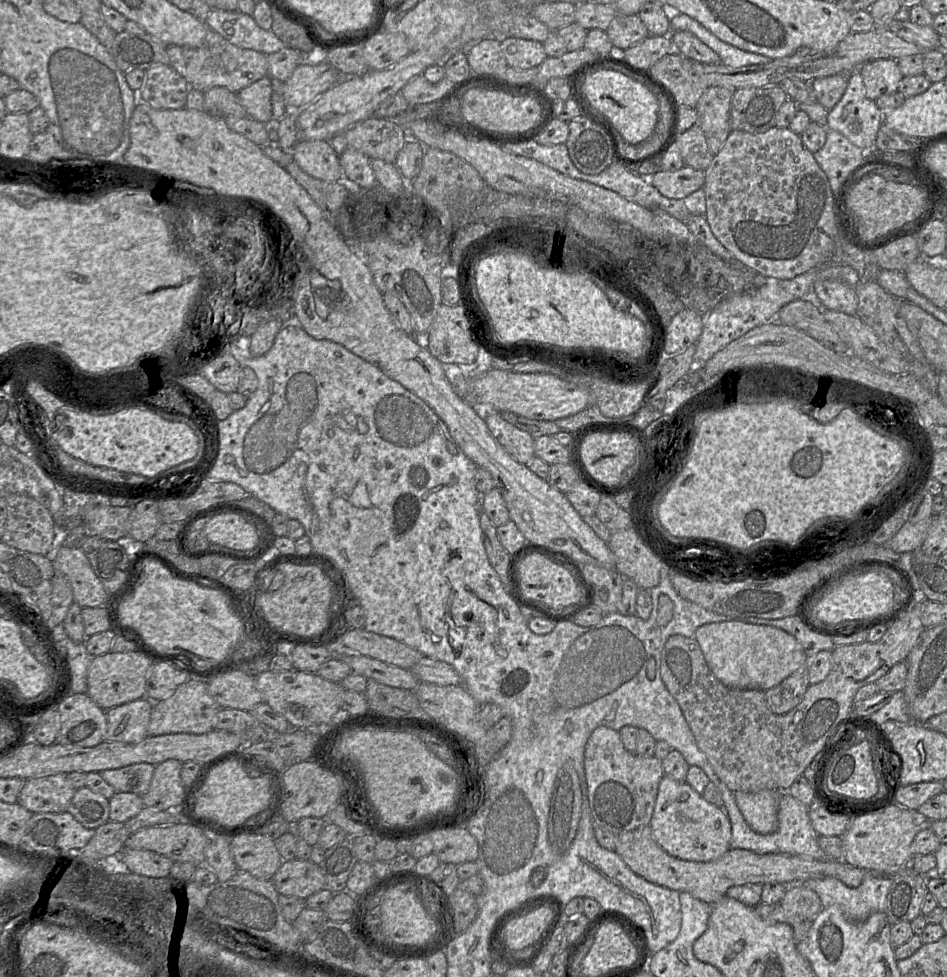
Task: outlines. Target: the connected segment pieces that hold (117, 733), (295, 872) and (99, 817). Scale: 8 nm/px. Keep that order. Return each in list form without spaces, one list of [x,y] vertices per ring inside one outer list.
[[[140,698],[106,711],[106,740],[139,743],[148,736],[153,702]]]
[[[310,860],[283,861],[271,879],[280,895],[307,899],[325,888],[325,877],[318,864]]]
[[[88,787],[75,790],[66,810],[85,828],[95,830],[109,821],[109,802]]]

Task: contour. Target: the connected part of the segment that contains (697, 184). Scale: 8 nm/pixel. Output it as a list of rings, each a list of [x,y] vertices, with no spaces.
[[[689,166],[677,171],[659,171],[651,177],[653,186],[670,199],[684,199],[703,187],[704,181],[704,171]]]

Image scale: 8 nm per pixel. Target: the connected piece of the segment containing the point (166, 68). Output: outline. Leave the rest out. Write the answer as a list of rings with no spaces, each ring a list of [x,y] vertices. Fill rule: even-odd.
[[[157,64],[145,70],[138,98],[155,109],[181,109],[189,89],[187,80],[170,65]]]

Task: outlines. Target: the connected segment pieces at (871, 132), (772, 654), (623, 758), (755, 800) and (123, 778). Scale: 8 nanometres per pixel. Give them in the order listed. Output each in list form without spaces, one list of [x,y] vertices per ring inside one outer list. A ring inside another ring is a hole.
[[[859,71],[847,75],[847,87],[839,102],[827,111],[817,101],[812,103],[798,104],[798,109],[803,110],[811,122],[825,125],[828,130],[834,130],[845,136],[851,143],[866,152],[872,154],[878,130],[883,123],[883,112],[876,104],[866,96],[863,78]]]
[[[736,620],[712,622],[699,626],[694,638],[714,676],[730,688],[765,691],[808,663],[808,658],[795,637],[774,626]]]
[[[597,727],[590,735],[584,752],[587,799],[595,825],[613,834],[648,825],[653,815],[659,783],[665,775],[662,761],[655,756],[642,757],[629,752],[619,731]]]
[[[787,791],[734,792],[737,806],[753,831],[766,835],[777,830],[781,792]]]
[[[138,763],[96,773],[101,775],[115,793],[134,793],[142,796],[149,789],[154,768],[155,766],[148,763]]]

